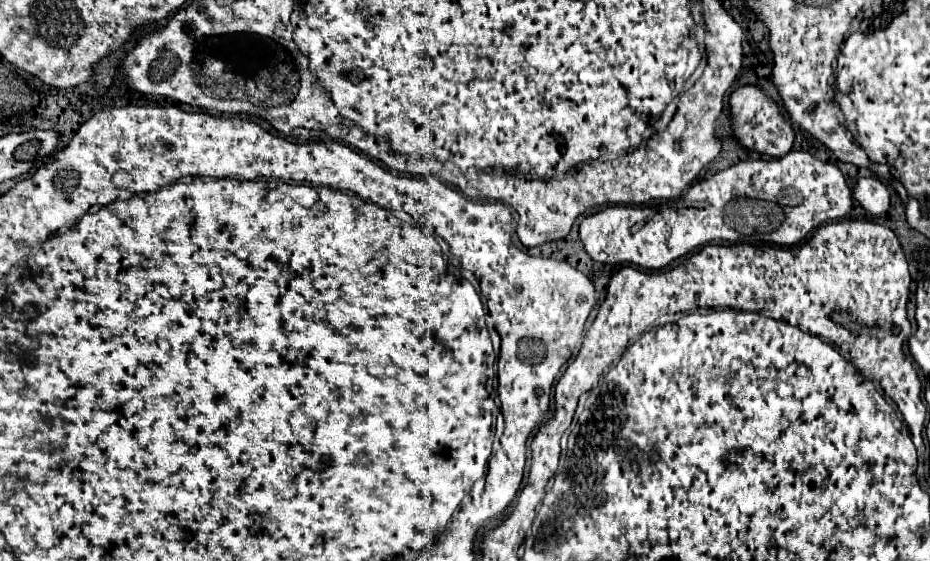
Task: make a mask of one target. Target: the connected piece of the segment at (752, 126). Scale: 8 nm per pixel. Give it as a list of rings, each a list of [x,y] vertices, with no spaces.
[[[747,84],[747,86],[737,88],[731,94],[729,104],[731,104],[731,112],[735,116],[733,134],[739,138],[739,142],[745,148],[751,148],[759,154],[769,154],[769,156],[785,156],[793,148],[793,142],[795,142],[793,126],[781,114],[781,108],[777,106],[777,102],[773,98],[769,98],[759,86]]]

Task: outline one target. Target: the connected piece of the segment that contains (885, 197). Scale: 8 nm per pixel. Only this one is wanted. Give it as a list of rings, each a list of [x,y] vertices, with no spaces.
[[[859,178],[853,196],[859,200],[859,204],[873,216],[883,214],[889,210],[889,190],[879,178]]]

